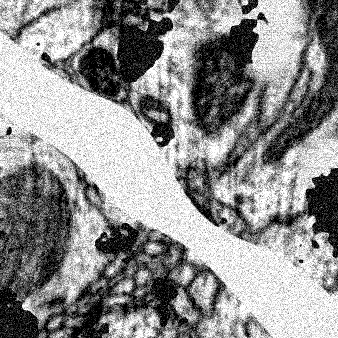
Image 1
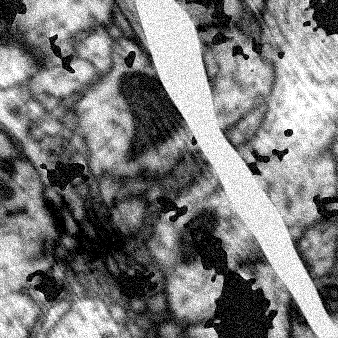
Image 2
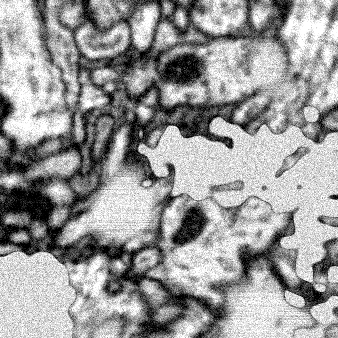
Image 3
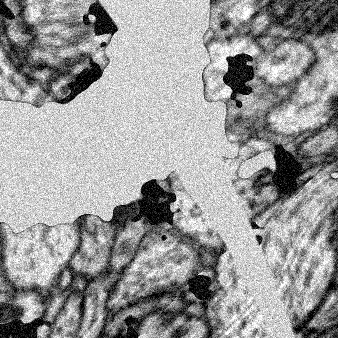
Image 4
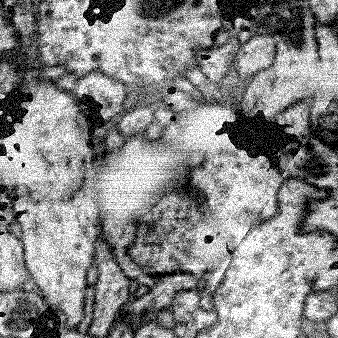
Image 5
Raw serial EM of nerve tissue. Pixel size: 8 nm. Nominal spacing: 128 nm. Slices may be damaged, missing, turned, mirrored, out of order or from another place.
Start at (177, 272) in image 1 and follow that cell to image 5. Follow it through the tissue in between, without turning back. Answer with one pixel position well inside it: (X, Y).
(185, 307)

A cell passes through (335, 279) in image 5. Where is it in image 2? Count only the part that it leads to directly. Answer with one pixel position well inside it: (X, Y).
(316, 247)

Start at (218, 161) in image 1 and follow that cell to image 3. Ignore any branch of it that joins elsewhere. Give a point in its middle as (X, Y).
(189, 70)

